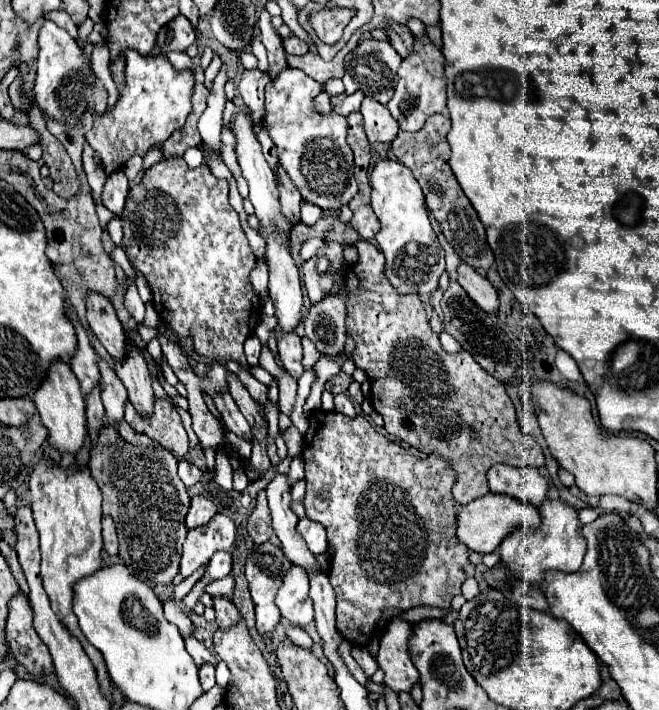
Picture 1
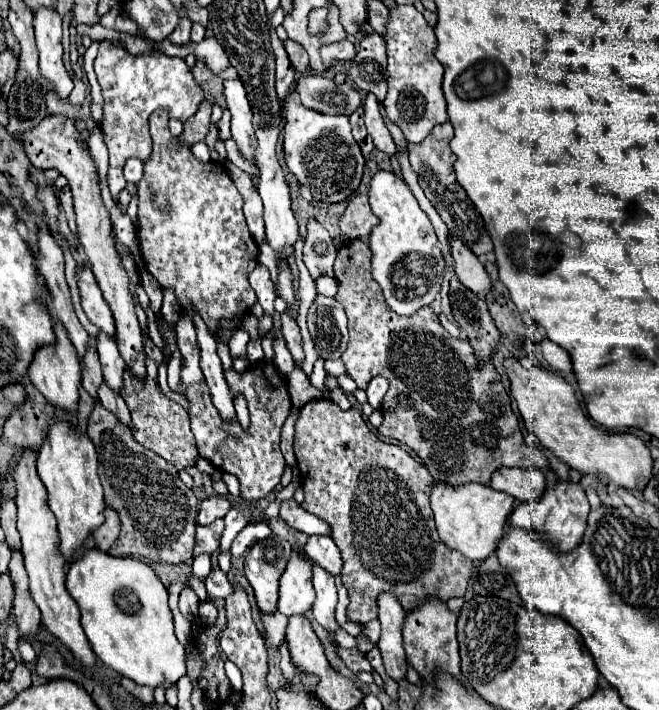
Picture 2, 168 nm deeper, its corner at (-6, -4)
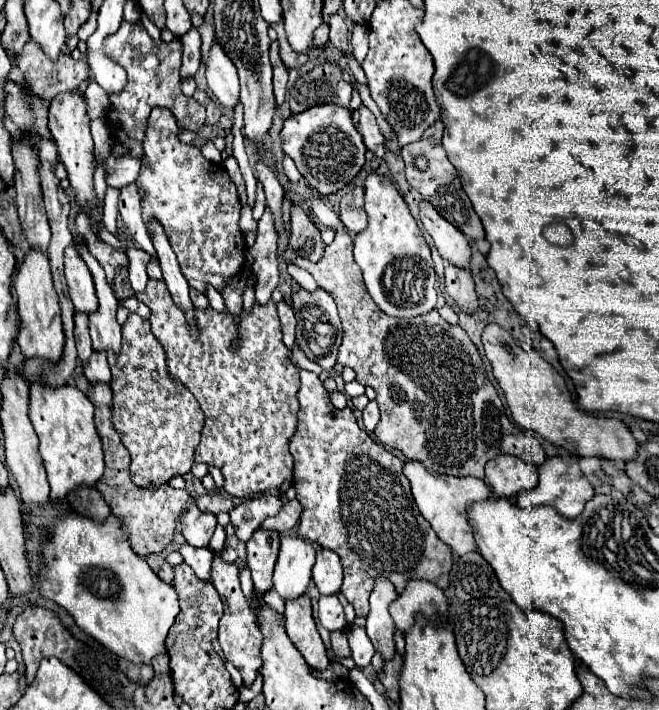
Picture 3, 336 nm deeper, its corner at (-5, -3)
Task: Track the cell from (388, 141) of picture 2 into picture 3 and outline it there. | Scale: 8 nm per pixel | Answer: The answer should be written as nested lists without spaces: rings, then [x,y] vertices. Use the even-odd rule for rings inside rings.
[[[362,104],[360,108],[360,122],[358,122],[358,130],[362,130],[362,138],[364,138],[364,144],[368,150],[372,150],[376,156],[384,156],[384,136],[376,124],[376,118],[374,114]],[[362,124],[362,126],[360,126]]]

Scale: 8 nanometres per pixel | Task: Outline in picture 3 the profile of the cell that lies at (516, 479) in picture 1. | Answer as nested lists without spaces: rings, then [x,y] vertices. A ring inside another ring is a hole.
[[[496,456],[486,464],[488,484],[498,498],[512,498],[524,490],[530,490],[538,482],[536,468],[516,456]]]

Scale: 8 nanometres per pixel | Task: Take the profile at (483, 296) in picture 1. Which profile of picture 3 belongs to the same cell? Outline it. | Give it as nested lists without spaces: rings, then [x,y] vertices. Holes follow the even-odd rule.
[[[426,200],[420,204],[420,218],[422,218],[424,230],[432,236],[440,256],[458,268],[470,270],[472,250],[466,236],[462,236],[462,232],[458,232],[454,224],[446,222]]]

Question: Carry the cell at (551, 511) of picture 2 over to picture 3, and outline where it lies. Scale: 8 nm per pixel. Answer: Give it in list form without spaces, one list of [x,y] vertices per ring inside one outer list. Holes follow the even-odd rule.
[[[560,456],[548,458],[542,466],[538,466],[538,486],[532,488],[530,492],[522,492],[516,496],[516,504],[520,508],[534,508],[534,506],[552,506],[558,510],[560,516],[568,518],[568,520],[576,520],[580,516],[580,512],[584,510],[584,504],[594,496],[590,482],[586,480],[586,476],[580,472],[578,468],[578,458],[574,456],[572,462],[564,462]]]

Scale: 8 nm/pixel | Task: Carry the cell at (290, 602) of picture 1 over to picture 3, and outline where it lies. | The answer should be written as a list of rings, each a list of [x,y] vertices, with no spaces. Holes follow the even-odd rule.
[[[282,536],[280,554],[274,568],[274,588],[284,600],[296,600],[306,594],[312,580],[314,548],[300,536]]]

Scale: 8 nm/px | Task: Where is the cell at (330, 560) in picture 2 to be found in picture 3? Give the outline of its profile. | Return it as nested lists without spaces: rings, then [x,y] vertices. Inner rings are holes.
[[[320,548],[316,552],[316,564],[312,568],[312,574],[320,594],[336,594],[342,586],[342,572],[342,562],[334,550]]]

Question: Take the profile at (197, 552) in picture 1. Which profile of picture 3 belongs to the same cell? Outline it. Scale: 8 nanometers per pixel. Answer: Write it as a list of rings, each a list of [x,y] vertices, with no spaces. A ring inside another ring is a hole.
[[[190,504],[182,516],[182,534],[188,544],[200,548],[208,546],[216,528],[216,516],[200,512],[196,504]]]

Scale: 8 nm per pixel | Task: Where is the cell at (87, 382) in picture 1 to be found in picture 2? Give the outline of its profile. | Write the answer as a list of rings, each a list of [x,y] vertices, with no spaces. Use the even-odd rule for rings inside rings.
[[[41,221],[39,225],[39,255],[37,255],[37,269],[39,275],[45,279],[49,297],[51,297],[51,305],[57,311],[61,323],[65,325],[65,329],[69,331],[69,337],[79,353],[79,357],[83,357],[83,353],[87,351],[87,331],[83,329],[83,325],[79,323],[73,305],[71,305],[71,293],[65,281],[65,261],[63,261],[63,251],[61,247],[55,243],[55,239],[51,237],[47,225]]]

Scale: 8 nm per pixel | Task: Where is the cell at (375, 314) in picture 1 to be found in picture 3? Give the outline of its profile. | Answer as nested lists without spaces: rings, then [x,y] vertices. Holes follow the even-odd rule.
[[[338,226],[336,240],[326,246],[320,262],[312,264],[300,258],[292,248],[286,250],[284,258],[306,268],[318,286],[332,294],[344,326],[338,364],[350,366],[356,372],[356,380],[376,392],[382,418],[374,436],[384,446],[422,462],[428,470],[448,476],[484,478],[486,462],[500,454],[524,458],[534,466],[544,464],[546,454],[540,442],[508,420],[470,336],[460,326],[442,320],[438,310],[416,318],[386,316],[366,292],[362,270],[352,250],[352,236],[344,226]]]

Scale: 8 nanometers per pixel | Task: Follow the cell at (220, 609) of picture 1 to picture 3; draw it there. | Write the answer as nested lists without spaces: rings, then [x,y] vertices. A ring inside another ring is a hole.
[[[184,544],[180,548],[180,554],[184,556],[184,562],[196,572],[198,578],[202,578],[204,582],[210,582],[214,554],[208,548],[194,548],[190,544]]]

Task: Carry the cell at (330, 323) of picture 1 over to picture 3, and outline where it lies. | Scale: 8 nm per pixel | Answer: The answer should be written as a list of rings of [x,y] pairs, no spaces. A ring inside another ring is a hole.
[[[300,290],[298,294],[292,294],[292,310],[296,314],[296,320],[304,320],[304,332],[300,332],[300,342],[302,342],[306,356],[316,360],[324,370],[332,370],[332,366],[336,362],[338,346],[342,344],[342,322],[340,322],[338,308],[336,308],[332,296],[324,290],[316,290],[316,292]],[[310,340],[314,340],[316,354],[312,354],[308,348]]]

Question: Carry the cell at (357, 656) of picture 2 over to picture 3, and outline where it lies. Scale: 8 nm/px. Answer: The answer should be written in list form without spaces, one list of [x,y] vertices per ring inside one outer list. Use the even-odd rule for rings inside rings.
[[[332,632],[330,638],[332,638],[332,652],[334,652],[336,656],[340,656],[340,658],[350,658],[350,656],[352,656],[344,632]]]

